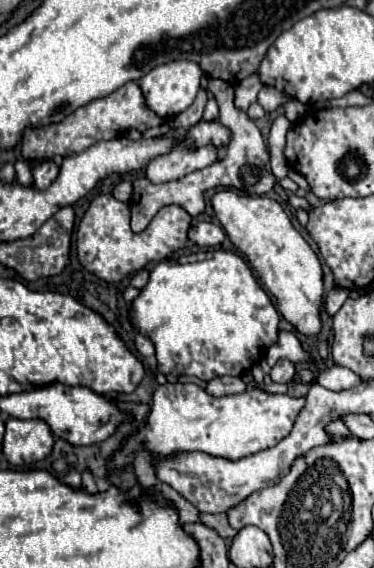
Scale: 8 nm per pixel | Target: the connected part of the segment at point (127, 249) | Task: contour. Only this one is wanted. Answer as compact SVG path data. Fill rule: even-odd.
M100 194L90 202L90 208L86 210L78 226L78 260L88 272L94 272L98 278L106 282L120 282L122 278L128 278L134 272L142 270L148 262L160 262L172 252L180 250L188 240L186 232L190 228L190 222L192 218L184 208L164 206L144 232L134 234L130 230L130 204L116 200L112 194Z

